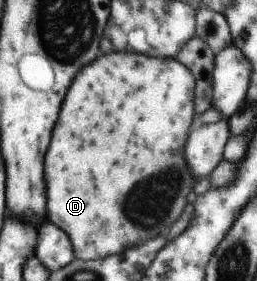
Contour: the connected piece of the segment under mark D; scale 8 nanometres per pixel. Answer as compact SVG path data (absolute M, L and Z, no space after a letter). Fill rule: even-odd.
M131 52L99 56L77 74L45 156L47 218L69 234L77 258L97 260L121 254L167 232L179 220L197 179L184 155L189 126L196 115L195 87L193 73L176 59L149 60L149 56Z

